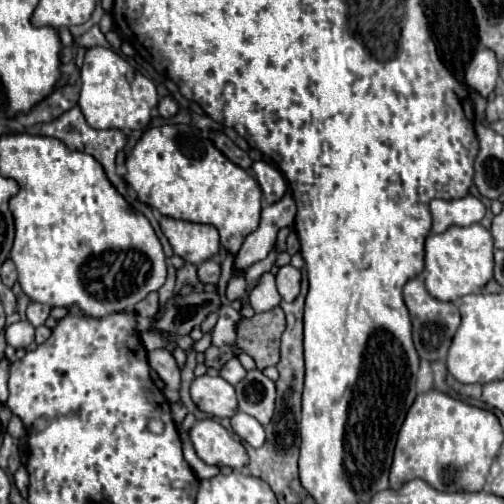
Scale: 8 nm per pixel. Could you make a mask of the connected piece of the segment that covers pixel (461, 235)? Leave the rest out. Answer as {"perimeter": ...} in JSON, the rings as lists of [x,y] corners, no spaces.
{"perimeter":[[[480,223],[470,227],[450,227],[442,235],[430,235],[426,239],[426,267],[424,283],[430,295],[438,301],[456,301],[470,293],[480,293],[492,279],[494,271],[494,247],[492,235]]]}

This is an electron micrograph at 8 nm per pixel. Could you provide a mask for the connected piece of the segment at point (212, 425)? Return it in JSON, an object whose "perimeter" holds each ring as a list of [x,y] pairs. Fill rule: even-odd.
{"perimeter":[[[214,419],[196,421],[190,429],[190,439],[192,439],[196,455],[208,465],[242,469],[248,463],[244,445],[240,441],[236,441]]]}

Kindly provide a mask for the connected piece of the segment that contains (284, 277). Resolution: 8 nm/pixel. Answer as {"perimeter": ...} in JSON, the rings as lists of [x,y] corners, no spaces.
{"perimeter":[[[284,265],[280,267],[280,271],[276,273],[276,287],[278,287],[278,293],[282,295],[284,301],[294,301],[300,293],[300,271],[292,265]]]}

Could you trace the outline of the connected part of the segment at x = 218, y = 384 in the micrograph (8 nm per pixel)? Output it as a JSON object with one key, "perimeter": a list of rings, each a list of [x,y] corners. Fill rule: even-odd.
{"perimeter":[[[196,377],[190,387],[190,393],[198,409],[212,417],[234,417],[238,413],[236,391],[222,377]]]}

